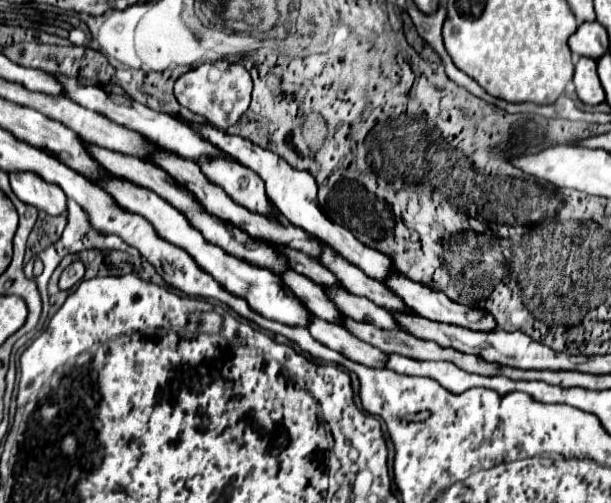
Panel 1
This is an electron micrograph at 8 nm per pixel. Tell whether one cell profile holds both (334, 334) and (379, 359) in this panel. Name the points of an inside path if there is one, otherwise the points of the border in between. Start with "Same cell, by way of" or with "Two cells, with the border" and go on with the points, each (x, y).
Same cell, by way of (357, 352)

